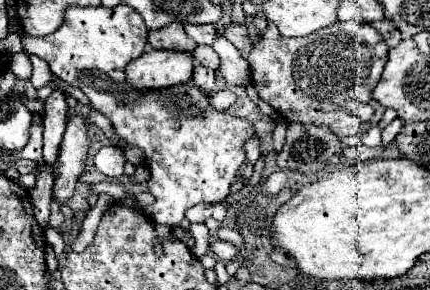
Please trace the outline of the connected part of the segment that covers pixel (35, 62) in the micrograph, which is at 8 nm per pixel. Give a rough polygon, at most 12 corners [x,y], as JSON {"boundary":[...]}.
{"boundary":[[27,53],[33,67],[30,81],[36,90],[50,82],[45,61]]}

